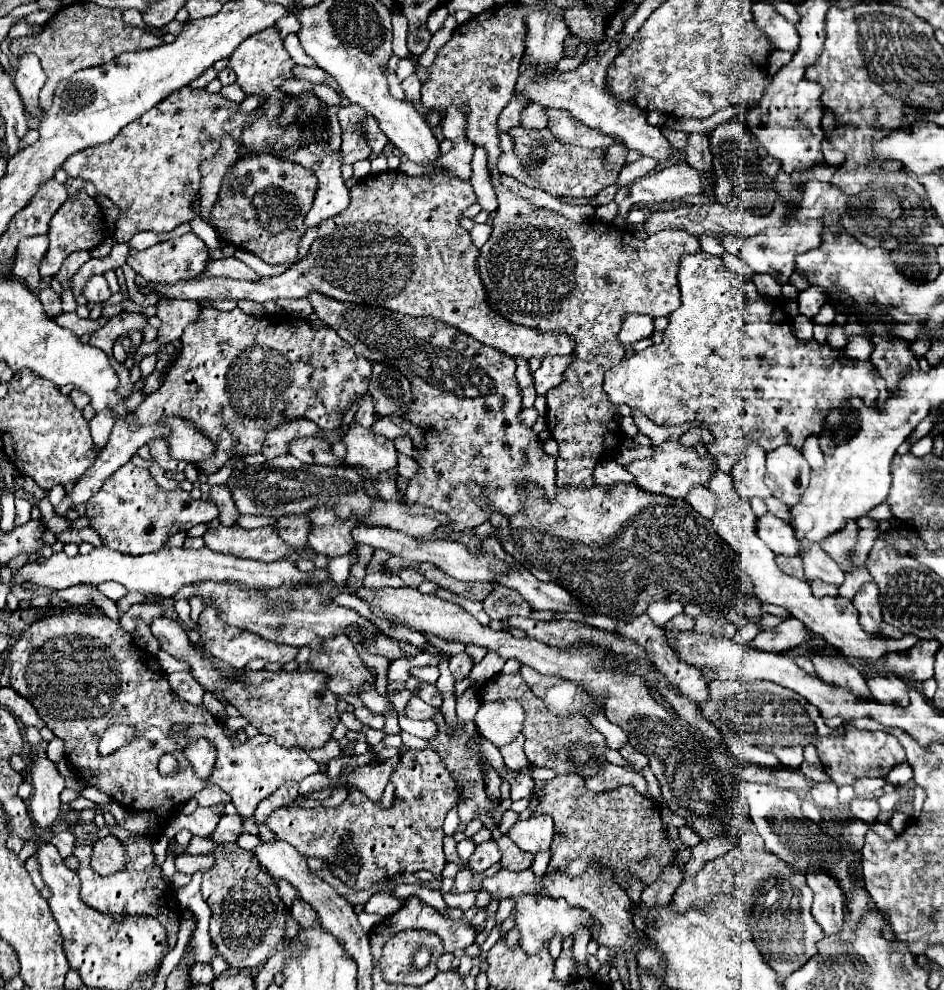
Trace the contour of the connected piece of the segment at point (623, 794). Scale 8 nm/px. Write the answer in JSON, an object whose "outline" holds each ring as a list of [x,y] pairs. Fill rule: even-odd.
{"outline":[[[572,773],[556,776],[554,780],[548,782],[536,780],[532,794],[536,794],[538,800],[536,808],[532,810],[532,816],[550,814],[554,820],[554,840],[550,846],[552,858],[548,864],[550,874],[568,874],[570,878],[578,878],[578,874],[582,876],[590,864],[598,862],[600,868],[614,870],[614,882],[620,884],[624,890],[628,890],[628,876],[634,876],[644,886],[650,886],[660,876],[660,872],[674,862],[676,854],[670,848],[662,830],[660,806],[656,806],[652,800],[642,796],[632,784],[620,786],[612,792],[594,794],[586,788],[584,778],[578,778],[578,774]]]}

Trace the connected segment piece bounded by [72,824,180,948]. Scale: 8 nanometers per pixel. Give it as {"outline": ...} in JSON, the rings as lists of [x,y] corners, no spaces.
{"outline":[[[78,824],[72,828],[76,832],[78,838],[78,846],[74,850],[74,856],[80,860],[80,882],[82,882],[82,890],[80,890],[80,898],[84,902],[90,902],[92,908],[96,910],[104,910],[116,916],[122,914],[150,914],[154,918],[158,918],[168,934],[168,942],[170,948],[174,948],[176,944],[176,934],[178,934],[178,922],[180,922],[180,908],[176,904],[174,898],[174,888],[170,884],[166,884],[160,876],[160,868],[154,868],[154,854],[150,848],[152,842],[152,834],[144,834],[138,836],[136,840],[128,840],[126,842],[126,854],[130,854],[130,866],[118,874],[110,874],[110,876],[98,876],[92,868],[90,868],[90,844],[86,840],[86,836],[90,832],[96,830],[94,824]]]}

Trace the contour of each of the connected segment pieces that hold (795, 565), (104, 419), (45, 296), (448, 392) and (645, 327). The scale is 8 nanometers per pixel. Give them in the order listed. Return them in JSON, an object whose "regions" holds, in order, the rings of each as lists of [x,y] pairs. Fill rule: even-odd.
{"regions":[[[[776,556],[776,562],[778,562],[778,568],[790,576],[796,576],[802,572],[802,558],[800,556],[794,556],[794,558],[788,558],[788,556]]],[[[110,412],[98,414],[90,420],[90,432],[98,446],[106,446],[108,438],[112,434],[112,426],[114,426],[114,418],[110,418]]],[[[44,288],[44,290],[40,290],[38,298],[40,298],[40,302],[42,302],[42,306],[44,306],[44,310],[46,310],[46,314],[48,314],[50,318],[62,312],[62,306],[60,306],[60,294],[58,294],[56,290]]],[[[310,294],[308,296],[314,312],[318,318],[336,334],[346,340],[354,352],[362,358],[368,358],[370,362],[382,362],[398,368],[412,386],[414,402],[410,406],[410,422],[424,430],[424,448],[420,450],[422,456],[418,460],[420,472],[410,478],[404,504],[406,506],[426,506],[436,512],[442,512],[448,516],[448,524],[440,526],[430,538],[416,538],[418,542],[426,540],[442,540],[454,530],[466,530],[480,526],[490,518],[492,512],[500,512],[508,518],[522,512],[524,502],[524,486],[536,484],[544,490],[544,498],[548,502],[554,502],[556,498],[556,464],[554,458],[548,456],[542,448],[542,442],[532,432],[532,428],[526,428],[518,420],[520,412],[520,390],[516,382],[516,362],[512,358],[506,358],[506,354],[482,346],[480,342],[474,342],[468,334],[462,334],[450,326],[442,326],[442,322],[434,322],[434,318],[414,318],[414,316],[400,316],[398,312],[380,308],[380,306],[366,306],[366,304],[344,304],[332,298],[326,298],[322,294]],[[468,482],[476,482],[482,488],[480,498],[474,498],[470,490],[466,488]],[[482,498],[486,500],[486,508],[482,508]]],[[[630,314],[620,328],[618,334],[618,342],[622,342],[622,346],[626,350],[630,350],[630,346],[642,338],[650,338],[654,332],[652,328],[652,318],[650,316],[640,316],[640,314]]]]}

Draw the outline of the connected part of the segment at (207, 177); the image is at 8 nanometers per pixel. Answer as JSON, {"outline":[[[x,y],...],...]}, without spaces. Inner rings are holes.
{"outline":[[[224,136],[220,152],[212,158],[206,160],[202,164],[202,190],[200,190],[200,216],[207,223],[210,222],[210,214],[214,202],[218,200],[218,192],[220,192],[220,182],[226,174],[226,170],[238,160],[236,156],[238,150],[238,142],[232,140],[230,136]]]}

